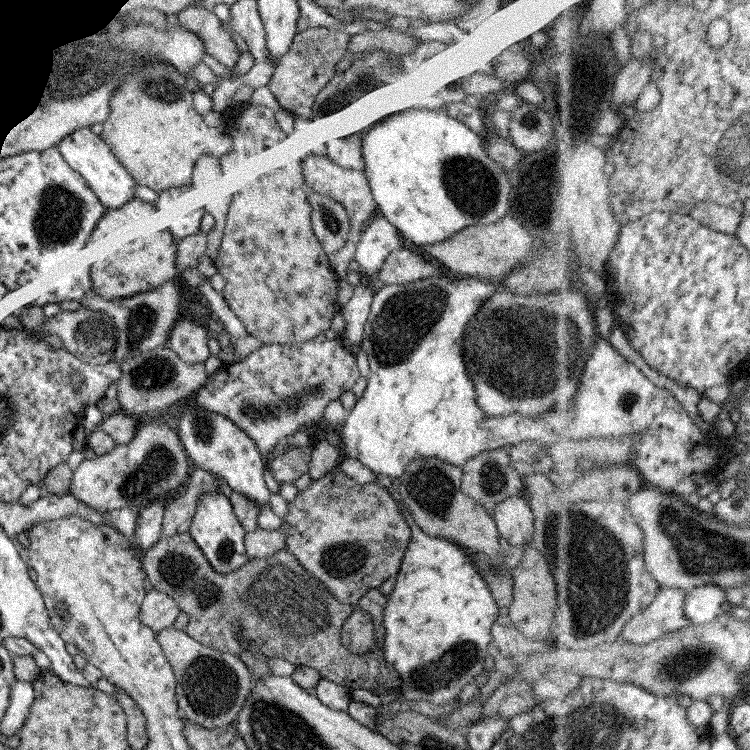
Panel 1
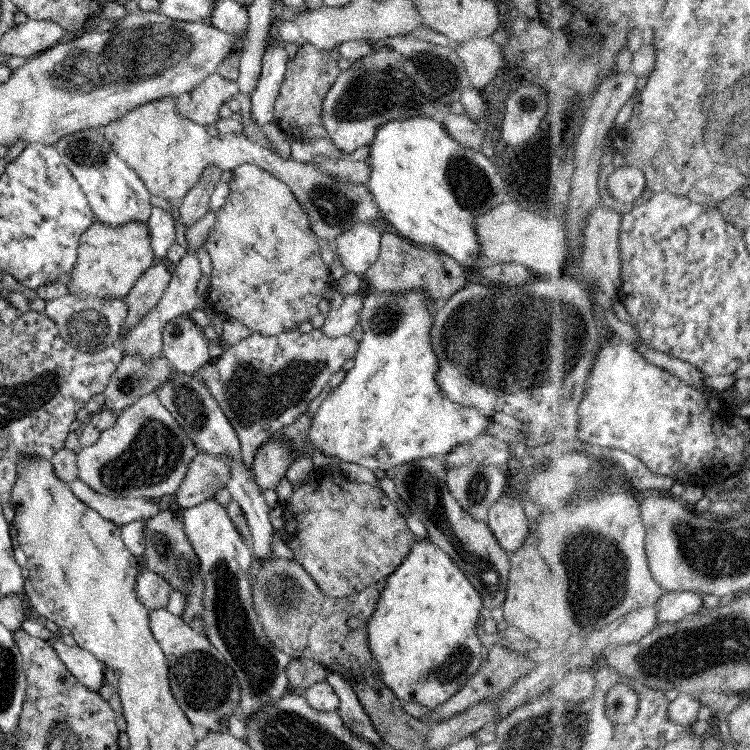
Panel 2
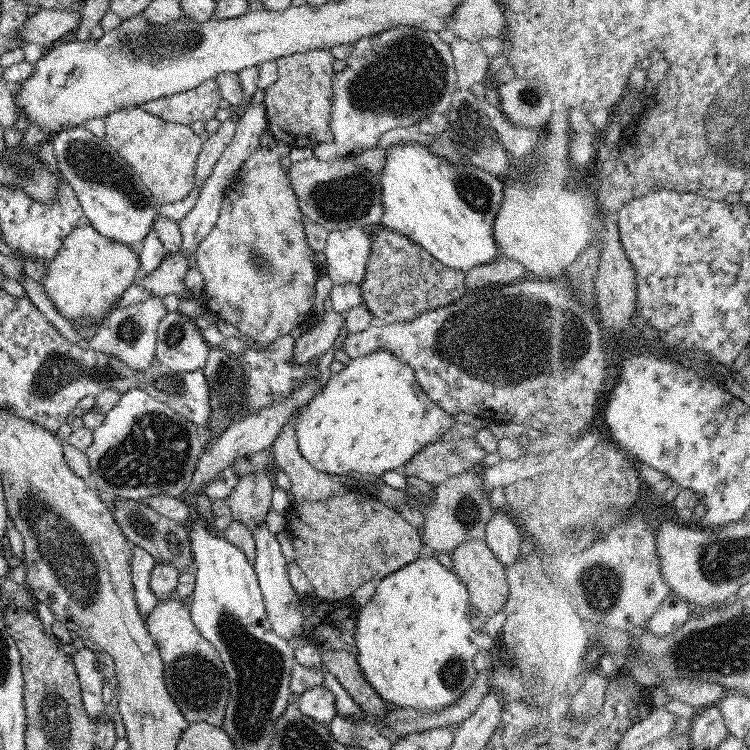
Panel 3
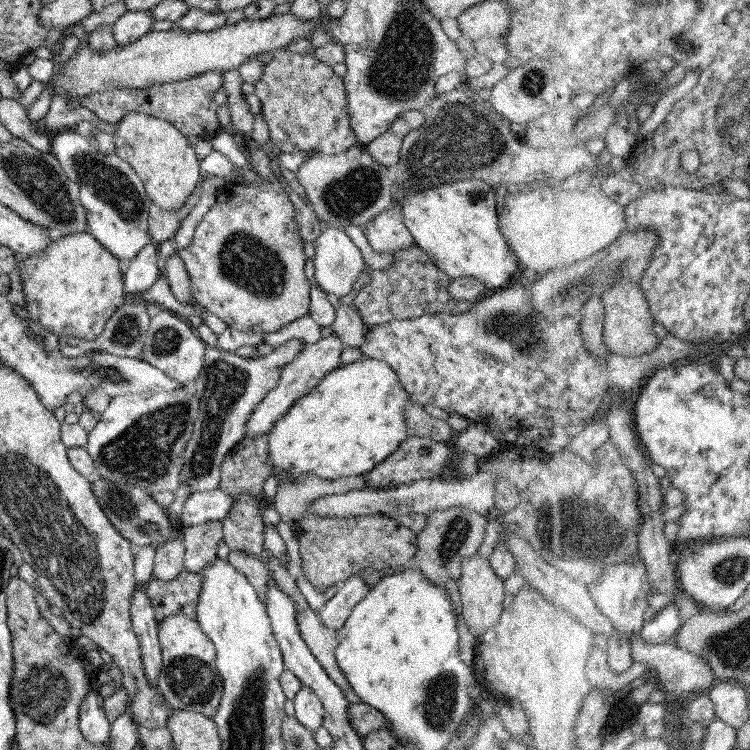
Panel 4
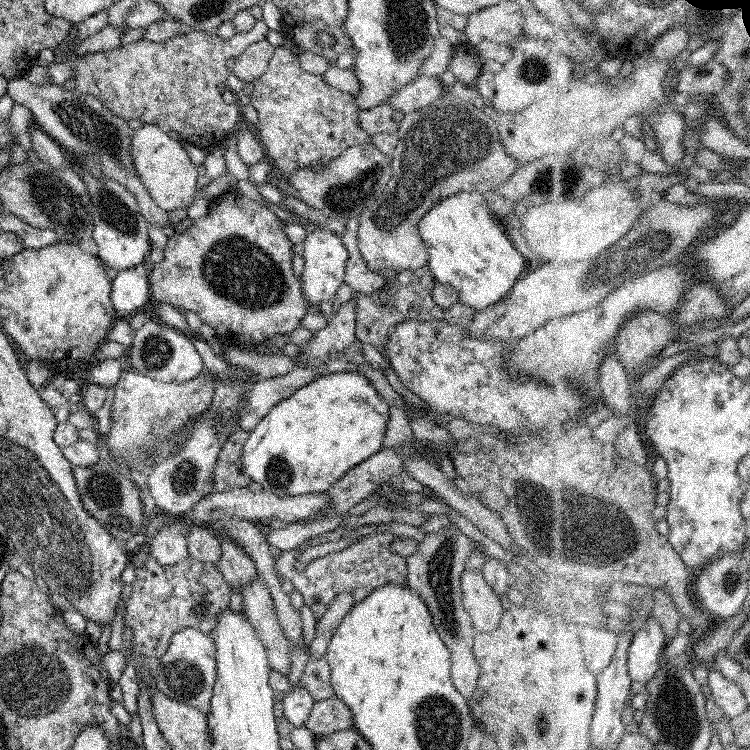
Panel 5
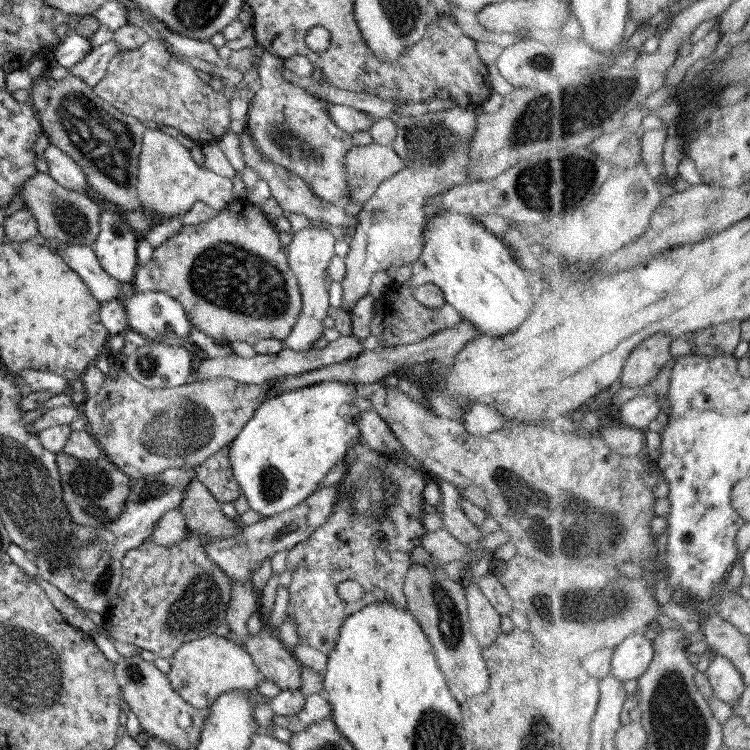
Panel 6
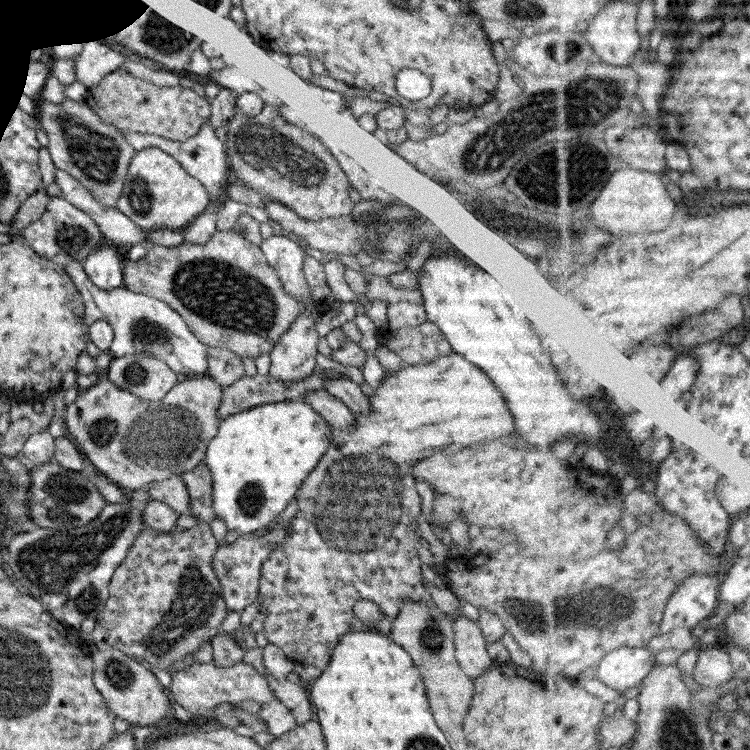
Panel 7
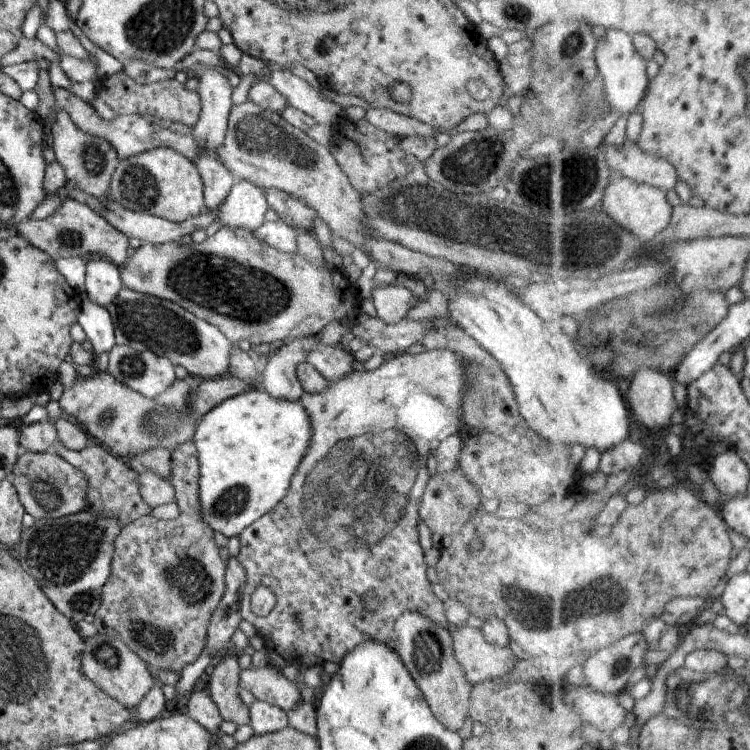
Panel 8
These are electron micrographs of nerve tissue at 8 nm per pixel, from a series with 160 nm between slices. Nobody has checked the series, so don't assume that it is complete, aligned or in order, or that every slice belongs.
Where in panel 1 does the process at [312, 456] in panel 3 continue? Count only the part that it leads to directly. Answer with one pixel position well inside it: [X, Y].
[419, 403]

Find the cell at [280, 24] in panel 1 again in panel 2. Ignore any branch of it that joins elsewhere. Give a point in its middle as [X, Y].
[273, 61]

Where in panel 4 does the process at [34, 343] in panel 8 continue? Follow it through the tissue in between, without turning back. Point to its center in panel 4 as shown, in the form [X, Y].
[72, 287]

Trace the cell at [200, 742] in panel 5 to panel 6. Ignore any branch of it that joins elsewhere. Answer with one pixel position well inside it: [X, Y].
[162, 713]

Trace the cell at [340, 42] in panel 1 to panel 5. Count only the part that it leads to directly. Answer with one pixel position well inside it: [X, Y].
[303, 122]

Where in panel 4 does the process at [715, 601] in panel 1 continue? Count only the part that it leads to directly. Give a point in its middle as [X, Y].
[658, 631]

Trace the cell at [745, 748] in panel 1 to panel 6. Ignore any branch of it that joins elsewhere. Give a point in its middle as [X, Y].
[728, 684]

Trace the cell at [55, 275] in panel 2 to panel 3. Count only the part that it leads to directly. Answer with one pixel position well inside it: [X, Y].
[35, 230]

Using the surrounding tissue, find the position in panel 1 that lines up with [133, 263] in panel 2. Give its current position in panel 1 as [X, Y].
[137, 269]

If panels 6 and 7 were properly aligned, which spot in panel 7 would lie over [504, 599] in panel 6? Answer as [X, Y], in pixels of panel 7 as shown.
[496, 610]

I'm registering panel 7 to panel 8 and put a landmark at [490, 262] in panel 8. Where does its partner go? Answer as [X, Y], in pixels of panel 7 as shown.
[480, 275]

